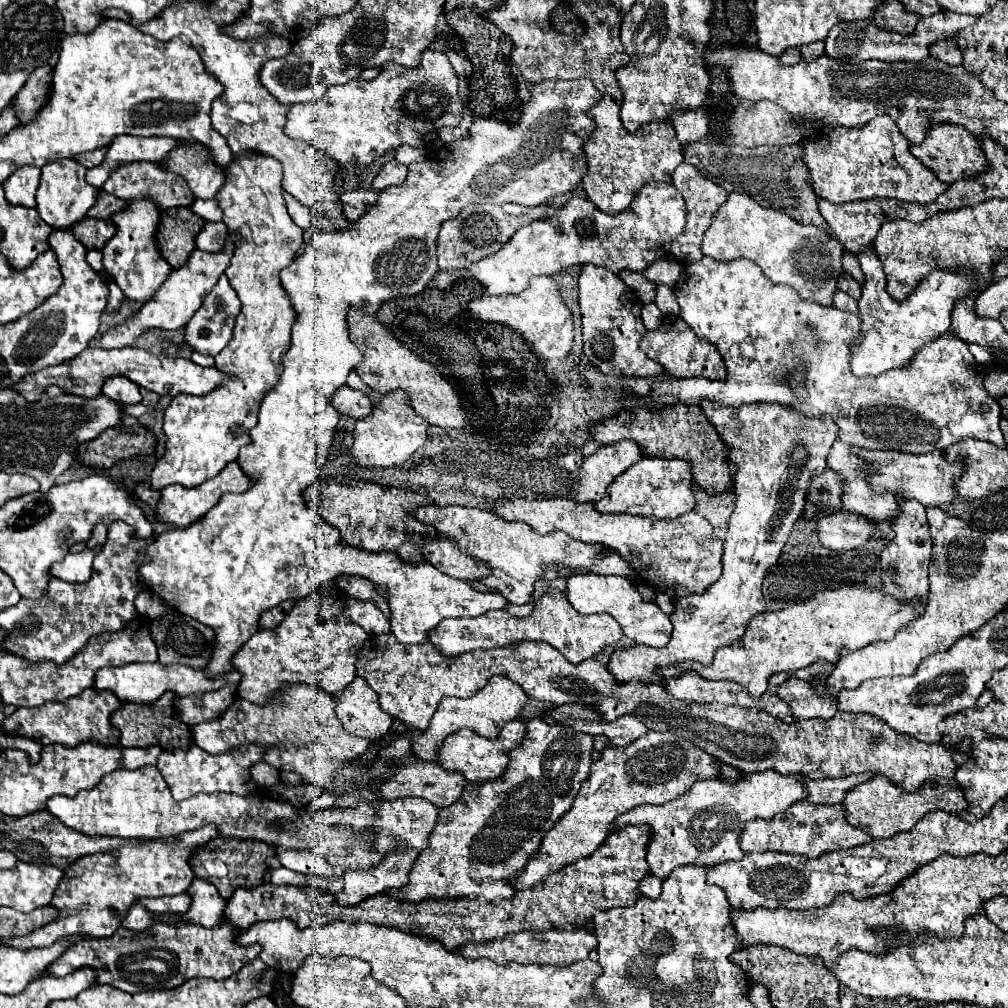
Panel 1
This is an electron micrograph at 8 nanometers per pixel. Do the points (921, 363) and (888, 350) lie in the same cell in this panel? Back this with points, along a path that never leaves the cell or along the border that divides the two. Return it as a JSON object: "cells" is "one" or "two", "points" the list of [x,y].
{"cells":"two","points":[[859,377],[876,377],[883,375],[888,370],[907,366],[916,355],[916,352],[919,352],[924,346],[935,342],[946,332]]}

